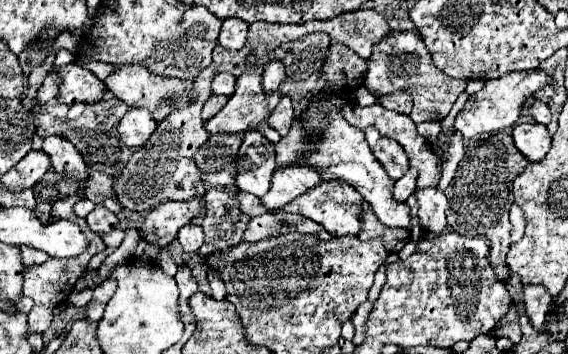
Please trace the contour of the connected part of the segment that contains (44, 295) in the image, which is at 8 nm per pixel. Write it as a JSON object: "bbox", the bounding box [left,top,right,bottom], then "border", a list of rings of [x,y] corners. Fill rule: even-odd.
{"bbox":[23,192,105,334],"border":[[[79,192],[79,194],[71,196],[71,198],[65,198],[65,200],[55,202],[55,204],[53,204],[53,212],[51,212],[51,216],[57,216],[57,218],[65,218],[65,220],[77,222],[77,224],[83,228],[83,232],[87,234],[87,238],[89,238],[89,248],[87,248],[79,258],[71,258],[71,260],[49,258],[45,264],[41,264],[41,266],[33,266],[33,268],[27,268],[27,270],[23,272],[23,278],[25,278],[23,294],[35,300],[35,306],[33,306],[31,314],[29,314],[29,334],[31,334],[31,332],[41,332],[41,334],[43,334],[43,332],[49,328],[49,324],[51,324],[51,320],[53,320],[53,308],[59,306],[59,304],[63,304],[63,302],[67,300],[67,296],[69,296],[73,284],[75,284],[77,278],[87,270],[89,260],[91,260],[97,252],[101,252],[101,250],[105,248],[101,236],[95,234],[95,232],[87,226],[87,222],[85,222],[83,218],[79,218],[79,216],[73,214],[73,204],[79,202],[81,198],[83,198],[83,192]]]}

